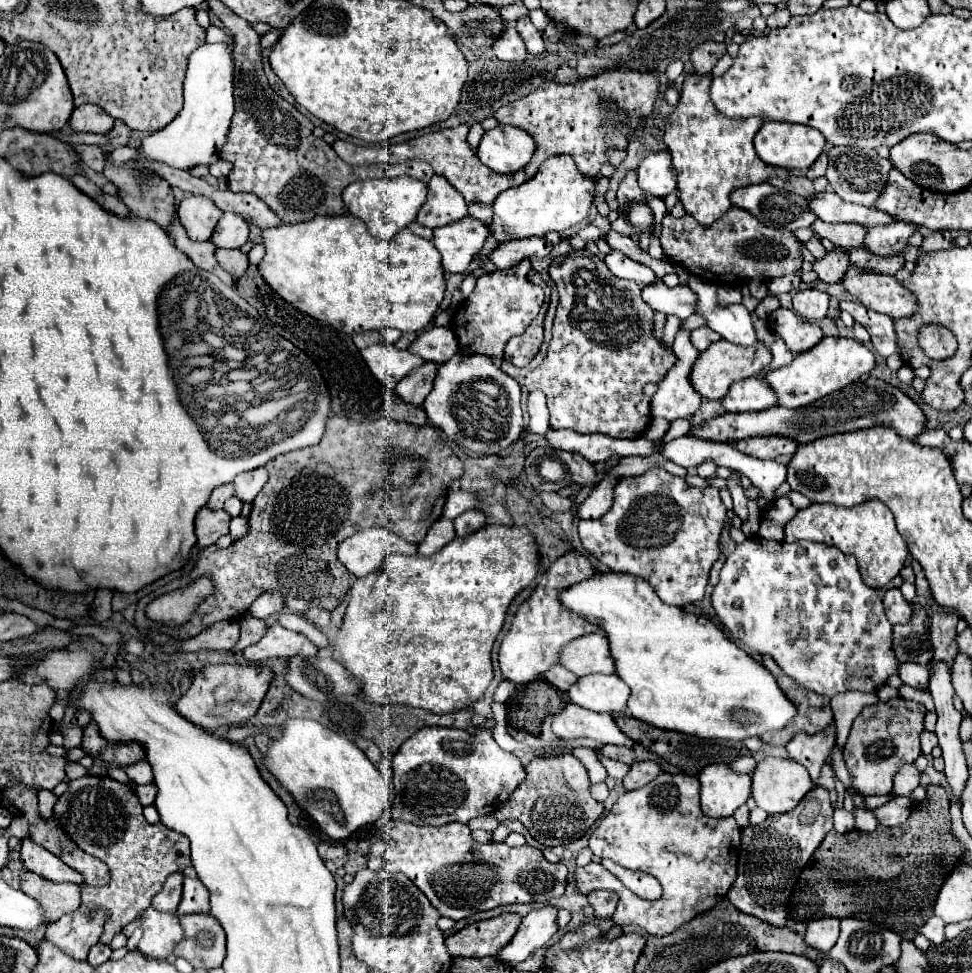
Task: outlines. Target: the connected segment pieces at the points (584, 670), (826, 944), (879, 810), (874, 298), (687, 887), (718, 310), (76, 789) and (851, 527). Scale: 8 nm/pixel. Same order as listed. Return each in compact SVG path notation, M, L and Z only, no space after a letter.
M602 631L584 635L564 645L558 663L578 677L592 673L604 673L604 675L614 673L612 657L608 651L608 639L604 639Z
M824 917L824 919L816 919L816 921L810 921L808 927L806 927L806 933L804 933L804 941L822 951L824 955L836 945L836 939L838 939L838 919L832 919L832 917Z
M894 797L886 805L870 809L870 811L882 827L896 827L908 819L910 809L912 809L912 801L908 797Z
M850 265L840 283L862 305L892 319L908 317L916 311L916 297L892 275L880 275Z
M662 773L648 785L624 793L588 839L588 847L596 857L610 857L630 871L654 875L664 889L662 897L658 901L636 897L598 861L576 867L574 885L582 895L602 889L616 893L618 907L612 915L614 925L638 925L656 937L670 935L726 897L736 879L740 837L742 831L736 825L736 819L712 819L702 813L698 777Z
M688 279L688 287L696 293L696 313L706 321L710 329L720 333L726 341L738 345L752 345L756 343L756 333L752 327L752 319L748 309L738 305L718 305L716 299L716 285L708 283L706 279Z
M86 775L70 781L54 811L78 847L108 847L110 883L104 887L82 887L82 905L90 911L102 909L106 913L104 933L100 937L104 945L110 945L114 935L150 907L152 897L160 893L168 875L190 867L188 837L164 825L150 825L142 815L142 803L136 793L110 777Z
M876 499L860 503L850 509L836 507L836 505L820 505L820 503L812 503L810 507L800 509L792 517L788 527L784 527L786 543L794 543L798 539L818 541L836 547L842 553L854 555L864 583L872 589L880 589L888 585L902 571L908 559L908 549L902 535L896 529L892 511L882 501Z

